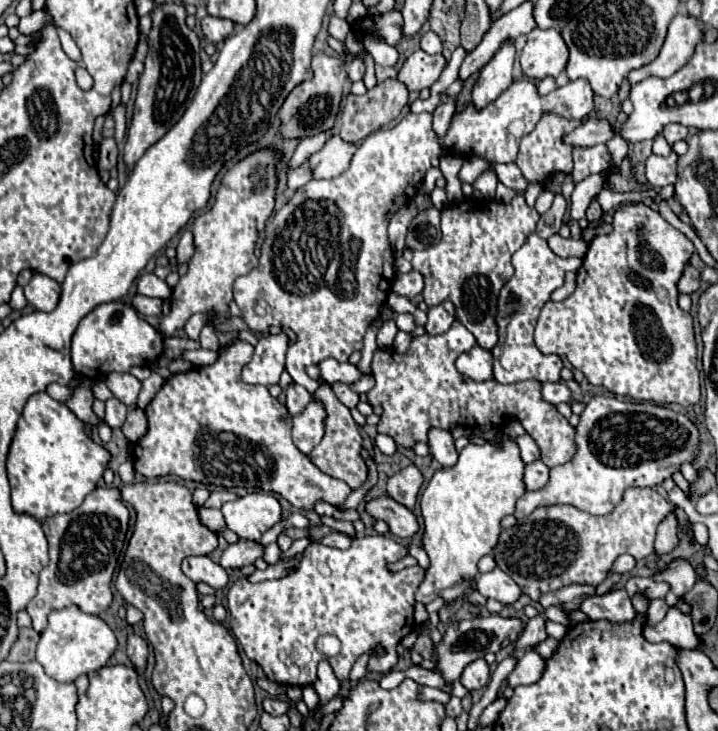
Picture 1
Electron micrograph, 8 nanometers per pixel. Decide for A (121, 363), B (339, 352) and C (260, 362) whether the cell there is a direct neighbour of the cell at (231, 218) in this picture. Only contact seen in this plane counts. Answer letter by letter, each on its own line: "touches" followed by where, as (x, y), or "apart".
A: touches (160, 333)
B: touches (257, 256)
C: apart

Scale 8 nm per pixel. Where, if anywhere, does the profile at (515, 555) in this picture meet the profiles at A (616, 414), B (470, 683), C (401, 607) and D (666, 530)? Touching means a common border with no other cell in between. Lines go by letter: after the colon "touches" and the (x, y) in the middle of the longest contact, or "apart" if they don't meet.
A: touches (587, 511)
B: apart
C: apart
D: touches (658, 526)

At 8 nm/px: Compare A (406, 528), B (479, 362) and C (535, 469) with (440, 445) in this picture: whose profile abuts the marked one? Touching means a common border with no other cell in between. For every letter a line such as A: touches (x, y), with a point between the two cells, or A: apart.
A: apart
B: apart
C: apart

